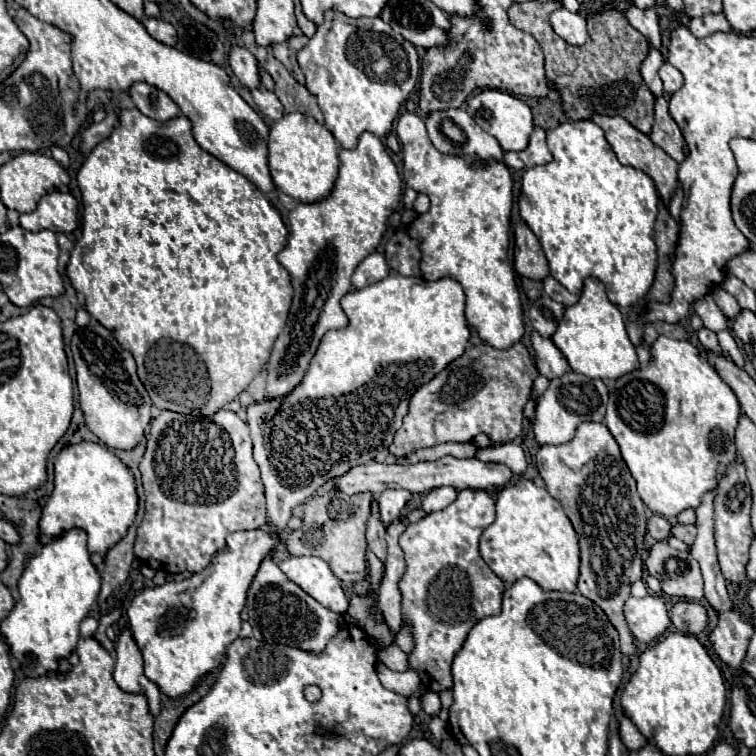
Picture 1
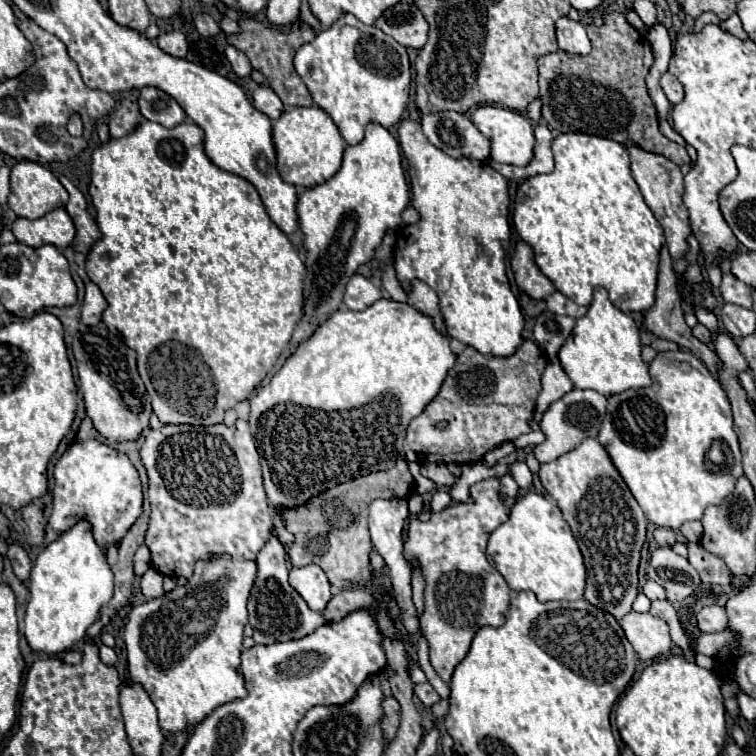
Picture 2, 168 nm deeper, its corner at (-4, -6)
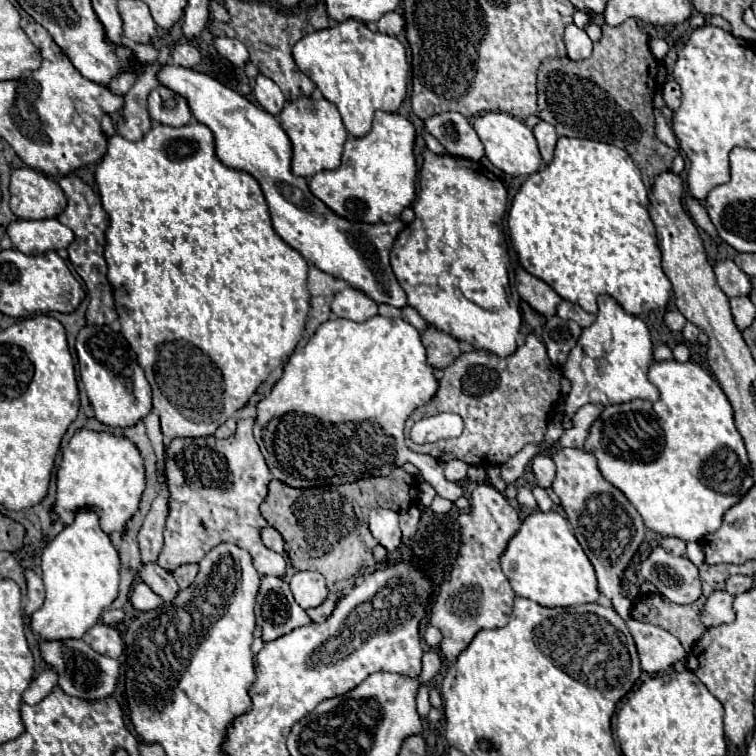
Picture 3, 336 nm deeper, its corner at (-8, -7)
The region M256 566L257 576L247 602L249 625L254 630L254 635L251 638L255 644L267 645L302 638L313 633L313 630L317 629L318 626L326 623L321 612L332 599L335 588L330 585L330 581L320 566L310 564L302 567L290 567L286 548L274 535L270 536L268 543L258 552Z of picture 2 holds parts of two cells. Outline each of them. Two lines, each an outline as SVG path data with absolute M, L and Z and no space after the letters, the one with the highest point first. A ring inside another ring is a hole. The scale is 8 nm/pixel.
M271 535L268 543L260 549L256 566L257 576L247 602L249 625L254 630L251 638L255 644L267 645L302 638L326 623L322 613L308 607L302 596L289 584L287 551L276 536Z
M315 564L290 567L289 584L302 596L308 607L320 613L326 608L335 592L324 570Z

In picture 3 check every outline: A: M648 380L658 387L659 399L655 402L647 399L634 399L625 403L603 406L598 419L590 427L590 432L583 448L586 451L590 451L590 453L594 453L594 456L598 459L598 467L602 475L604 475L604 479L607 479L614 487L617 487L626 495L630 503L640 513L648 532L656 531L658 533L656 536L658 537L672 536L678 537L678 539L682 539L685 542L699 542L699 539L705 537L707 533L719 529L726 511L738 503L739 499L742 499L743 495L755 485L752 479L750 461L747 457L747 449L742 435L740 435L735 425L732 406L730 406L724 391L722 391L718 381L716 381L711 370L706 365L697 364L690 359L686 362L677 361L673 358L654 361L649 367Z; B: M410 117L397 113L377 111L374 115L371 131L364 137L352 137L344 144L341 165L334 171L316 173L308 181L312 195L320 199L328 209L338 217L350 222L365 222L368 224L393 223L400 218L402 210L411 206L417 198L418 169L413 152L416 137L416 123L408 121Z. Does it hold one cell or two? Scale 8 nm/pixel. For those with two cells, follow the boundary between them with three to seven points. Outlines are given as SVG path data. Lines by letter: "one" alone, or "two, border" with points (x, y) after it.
A: one
B: one

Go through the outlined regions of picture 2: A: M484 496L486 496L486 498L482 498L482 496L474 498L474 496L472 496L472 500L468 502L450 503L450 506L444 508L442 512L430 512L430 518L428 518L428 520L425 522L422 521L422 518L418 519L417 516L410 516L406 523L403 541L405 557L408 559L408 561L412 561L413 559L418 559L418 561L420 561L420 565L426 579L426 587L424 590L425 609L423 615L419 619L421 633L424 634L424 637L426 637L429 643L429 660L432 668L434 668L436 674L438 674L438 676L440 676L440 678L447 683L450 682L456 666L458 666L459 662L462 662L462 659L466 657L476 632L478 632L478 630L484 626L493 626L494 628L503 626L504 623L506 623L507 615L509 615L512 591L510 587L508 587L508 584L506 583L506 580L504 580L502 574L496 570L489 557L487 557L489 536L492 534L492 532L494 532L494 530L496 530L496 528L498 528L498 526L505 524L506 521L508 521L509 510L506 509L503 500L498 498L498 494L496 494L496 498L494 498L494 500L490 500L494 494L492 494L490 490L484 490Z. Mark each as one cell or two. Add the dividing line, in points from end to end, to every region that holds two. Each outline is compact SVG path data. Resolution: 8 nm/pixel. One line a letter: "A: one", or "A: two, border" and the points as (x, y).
A: one

